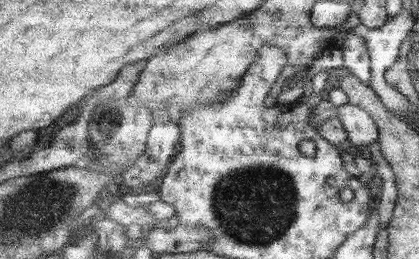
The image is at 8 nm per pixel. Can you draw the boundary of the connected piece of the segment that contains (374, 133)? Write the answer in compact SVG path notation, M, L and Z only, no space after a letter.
M345 103L339 107L339 119L347 131L348 142L355 147L371 145L380 140L380 128L368 111Z

